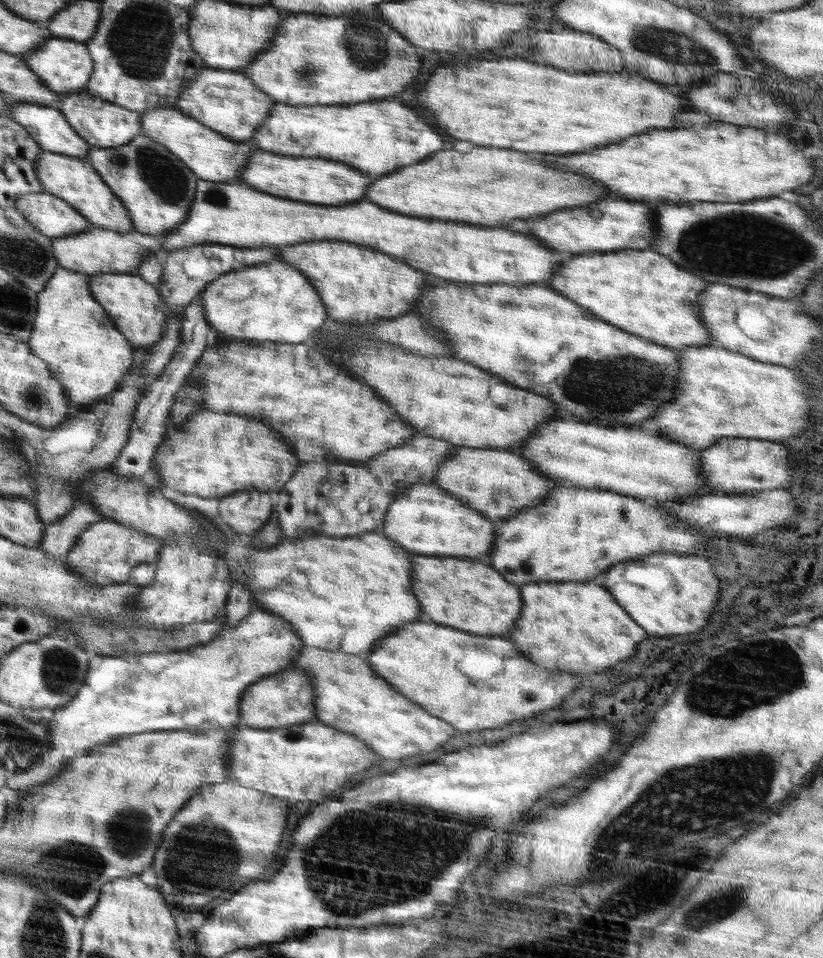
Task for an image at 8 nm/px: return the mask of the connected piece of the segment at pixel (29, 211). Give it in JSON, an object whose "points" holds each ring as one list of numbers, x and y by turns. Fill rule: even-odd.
{"points":[[42,191,18,198,14,207,50,239,66,238,94,228,92,221,79,213,68,201,54,193]]}

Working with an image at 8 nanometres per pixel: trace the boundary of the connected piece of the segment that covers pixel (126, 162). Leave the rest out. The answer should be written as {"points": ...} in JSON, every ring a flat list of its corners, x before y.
{"points":[[140,134,121,147,92,147,85,158,102,172,102,180,129,209,134,231,162,236,178,229,188,218,199,178,184,161,154,139]]}

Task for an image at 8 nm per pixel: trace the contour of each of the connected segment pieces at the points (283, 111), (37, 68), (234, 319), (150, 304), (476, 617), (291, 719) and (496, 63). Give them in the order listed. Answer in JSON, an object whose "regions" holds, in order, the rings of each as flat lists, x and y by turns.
{"regions":[[[399,98,372,102,321,105,320,108,298,108,287,103,274,104,270,116,254,132,252,140,263,151,275,155,302,157,320,156,338,160,380,176,426,160,444,148,444,136,412,106]],[[50,38,46,40,38,50,22,56,26,64,42,79,46,87,50,87,55,93,76,92,80,88,86,88,90,76,94,72,94,60,90,56,90,50,83,42,72,39]],[[277,259,219,276,200,294,211,336,222,335,233,342,308,342,328,322,327,308,311,281,288,262]],[[102,273,90,275,90,288,94,298,106,308,110,319,126,335,134,347,152,346,165,330,166,307,157,286,146,282,141,276,130,273]],[[414,556,414,594,430,620,474,634,504,634,522,614,520,588,478,560]],[[300,667,286,668,273,676,250,684,240,698,241,718,239,726,252,729,280,729,292,725,309,723,317,718,317,706,314,701,314,687,308,673]],[[490,60,490,62,462,62,448,64,434,72,434,76,420,90,418,100,434,114,436,124,446,134,458,140,478,142,478,146,514,148,522,152,551,153,588,152,598,146,608,146,644,134,656,128,676,128,676,118,690,111,688,99,680,92,666,92,666,86,636,71,622,70,619,73,584,72,571,73,554,66,532,64,528,60]]]}

